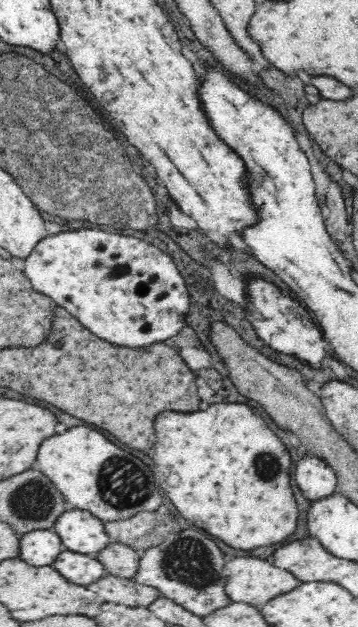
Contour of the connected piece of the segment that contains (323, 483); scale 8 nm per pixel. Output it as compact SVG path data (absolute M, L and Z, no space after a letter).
M303 455L295 462L295 480L310 502L336 492L335 470L315 455Z

